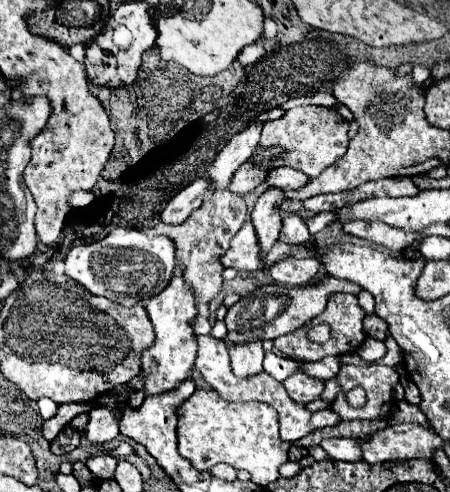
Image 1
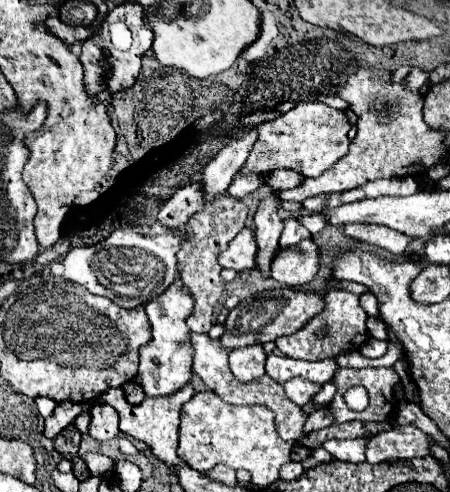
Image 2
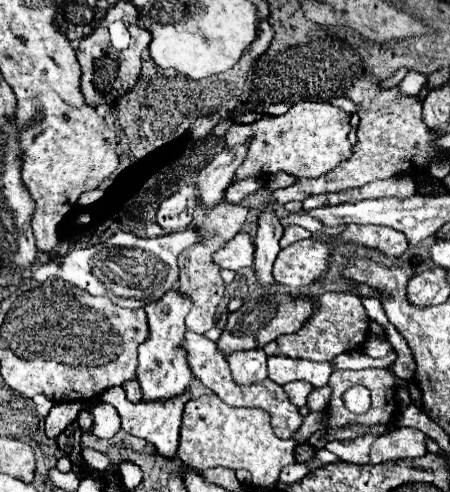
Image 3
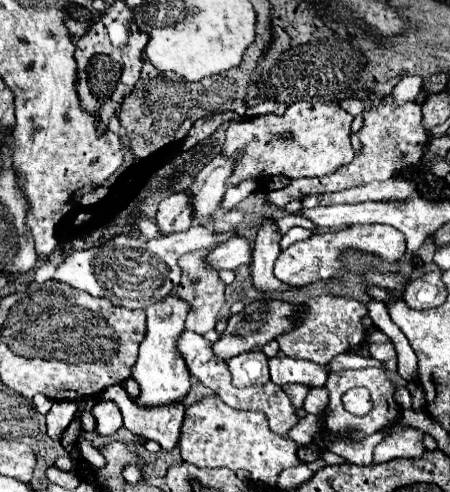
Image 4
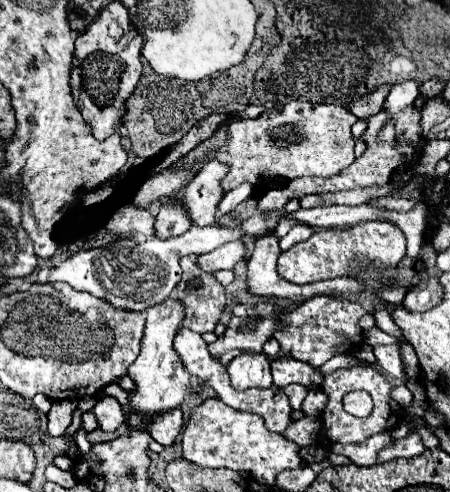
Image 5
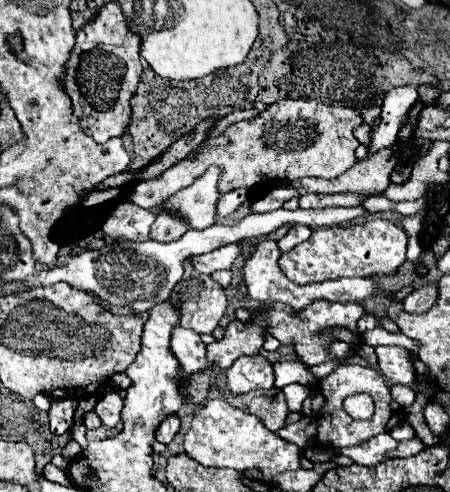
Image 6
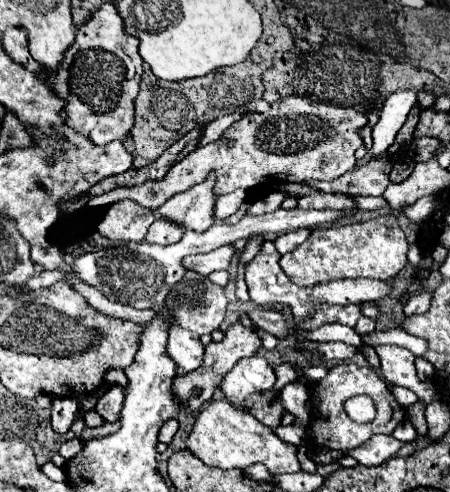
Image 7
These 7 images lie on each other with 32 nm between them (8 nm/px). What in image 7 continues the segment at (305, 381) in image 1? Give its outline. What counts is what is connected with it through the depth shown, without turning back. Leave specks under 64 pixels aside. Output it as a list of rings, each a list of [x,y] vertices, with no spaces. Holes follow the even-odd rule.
[[[292,382],[288,386],[282,388],[282,404],[286,406],[286,412],[295,416],[294,424],[307,425],[310,422],[310,414],[305,408],[306,400],[308,400],[308,386],[300,384],[300,382]]]

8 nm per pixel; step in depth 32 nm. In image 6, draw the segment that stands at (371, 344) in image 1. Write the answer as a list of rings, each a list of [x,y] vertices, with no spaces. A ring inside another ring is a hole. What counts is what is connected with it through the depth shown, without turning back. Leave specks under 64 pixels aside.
[[[377,346],[375,352],[378,366],[384,376],[394,384],[410,386],[416,380],[414,366],[408,358],[408,352],[398,346]]]

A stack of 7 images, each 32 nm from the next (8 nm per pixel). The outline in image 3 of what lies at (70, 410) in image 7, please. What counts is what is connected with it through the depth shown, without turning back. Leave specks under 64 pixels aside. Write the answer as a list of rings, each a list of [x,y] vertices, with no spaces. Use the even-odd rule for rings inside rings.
[[[60,402],[60,404],[54,404],[52,412],[46,418],[46,436],[56,438],[68,424],[72,424],[76,420],[80,410],[86,410],[86,408],[88,408],[88,404],[84,404],[84,402]]]

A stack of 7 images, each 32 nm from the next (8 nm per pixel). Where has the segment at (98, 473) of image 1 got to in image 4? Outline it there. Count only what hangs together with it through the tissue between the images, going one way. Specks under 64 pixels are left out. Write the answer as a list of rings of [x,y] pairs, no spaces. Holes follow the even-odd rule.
[[[80,444],[80,454],[82,454],[82,458],[92,466],[92,468],[96,468],[96,470],[100,470],[100,468],[104,468],[106,466],[106,458],[96,450],[96,448],[92,448],[90,444]]]

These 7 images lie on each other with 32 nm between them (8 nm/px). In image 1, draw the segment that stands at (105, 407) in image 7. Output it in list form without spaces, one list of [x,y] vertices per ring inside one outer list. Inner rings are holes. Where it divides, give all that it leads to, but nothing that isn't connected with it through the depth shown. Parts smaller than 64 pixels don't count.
[[[94,406],[90,410],[90,420],[84,428],[84,436],[92,444],[104,444],[118,436],[118,420],[114,414],[104,406]]]

